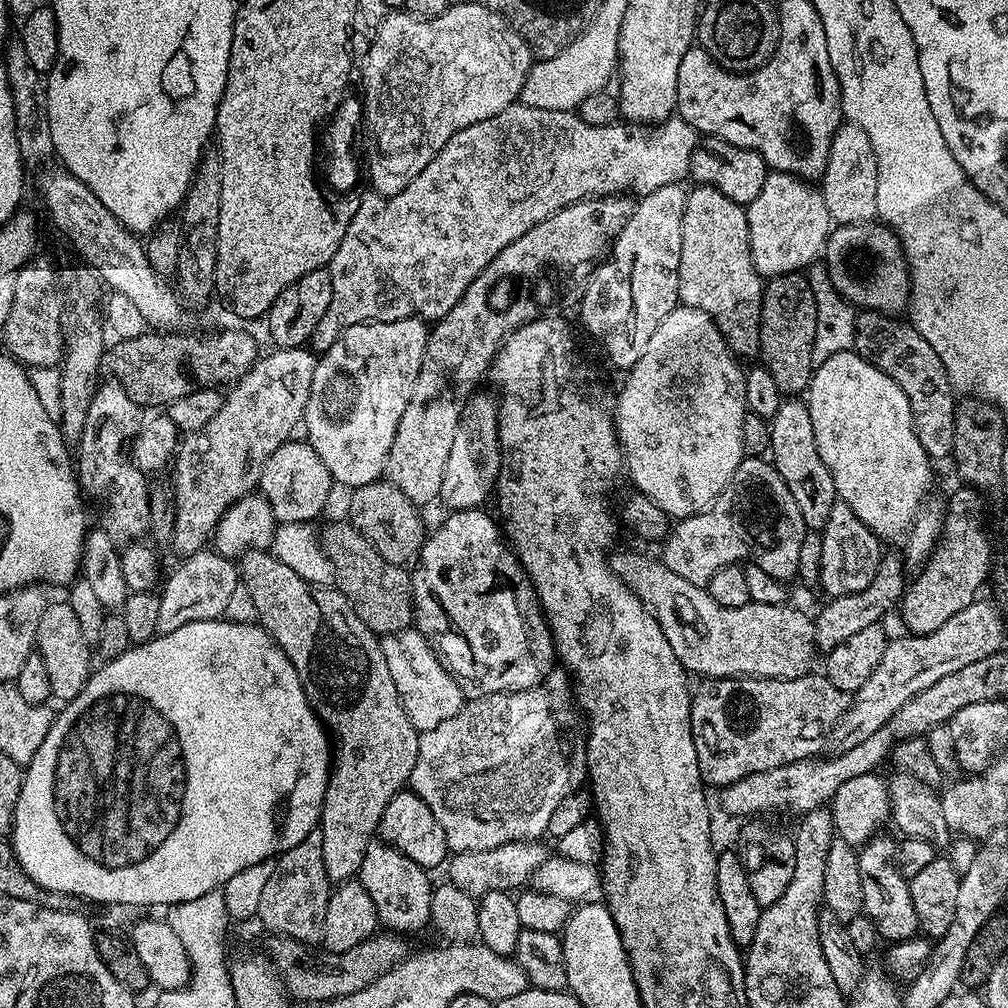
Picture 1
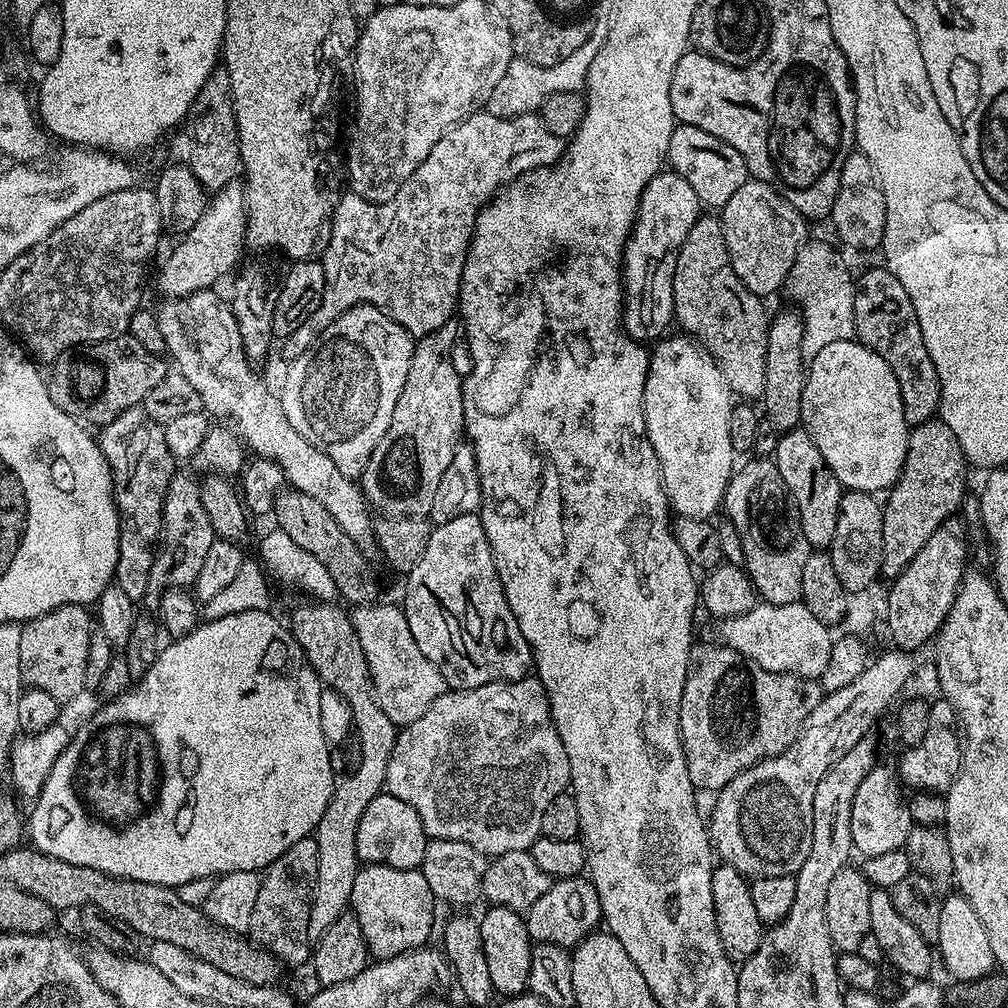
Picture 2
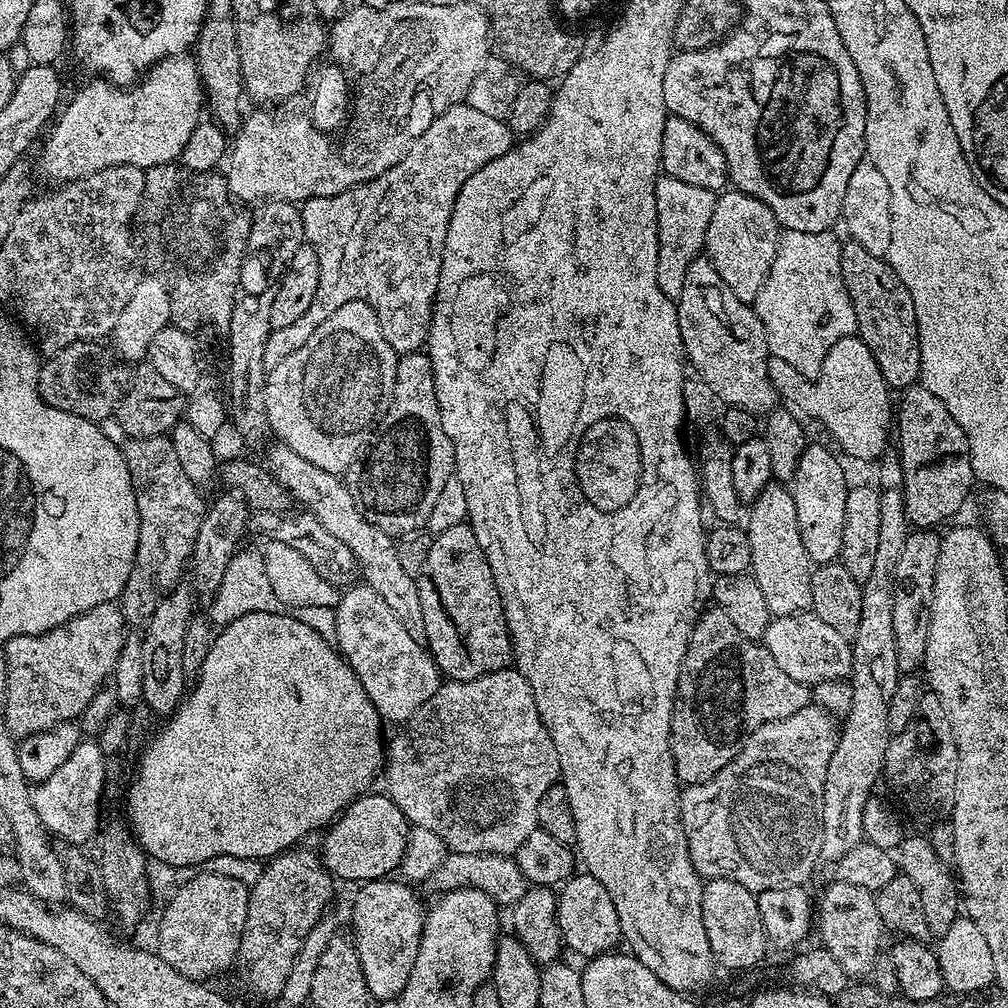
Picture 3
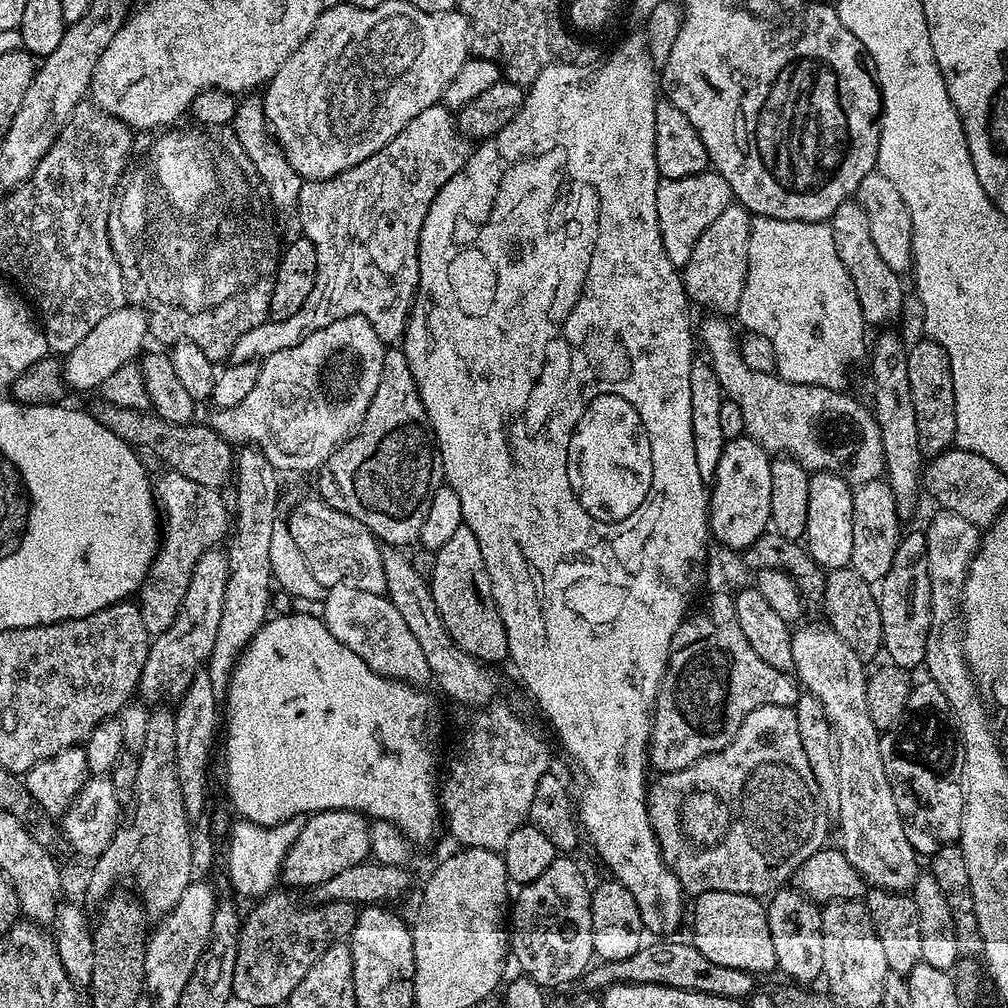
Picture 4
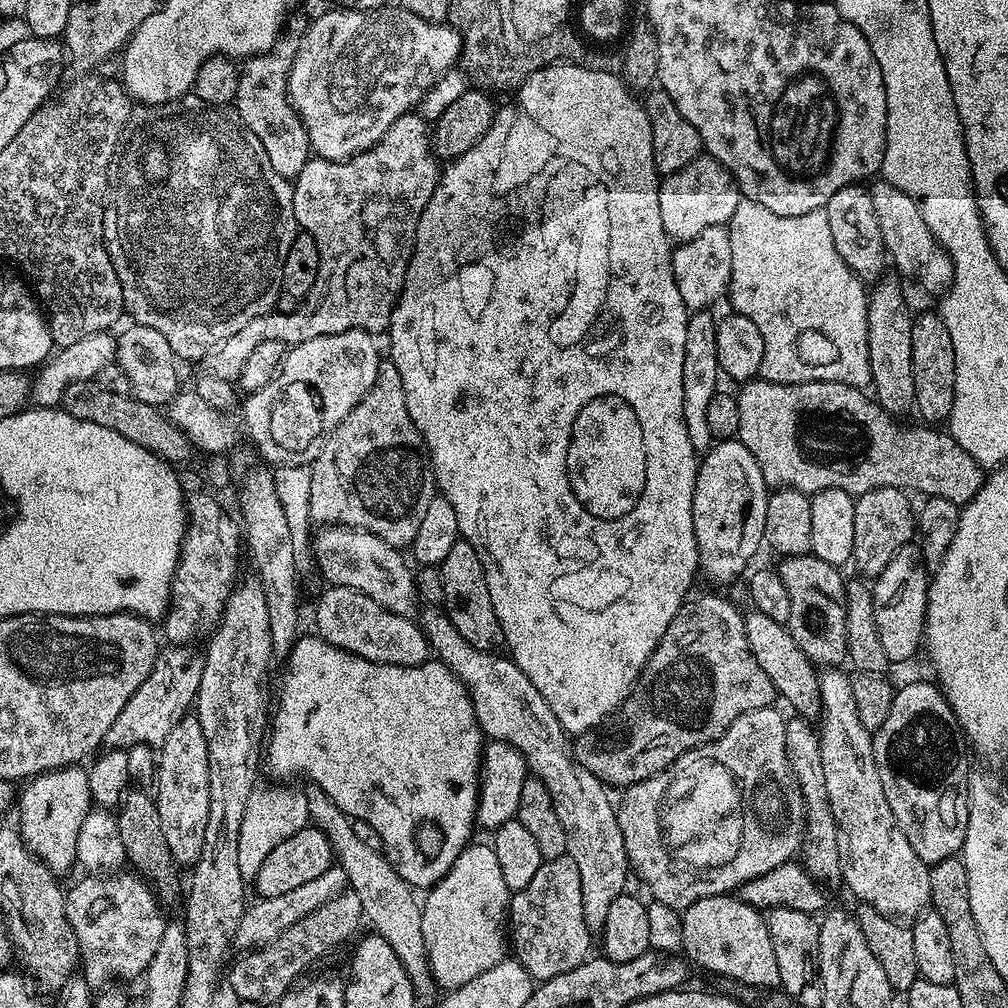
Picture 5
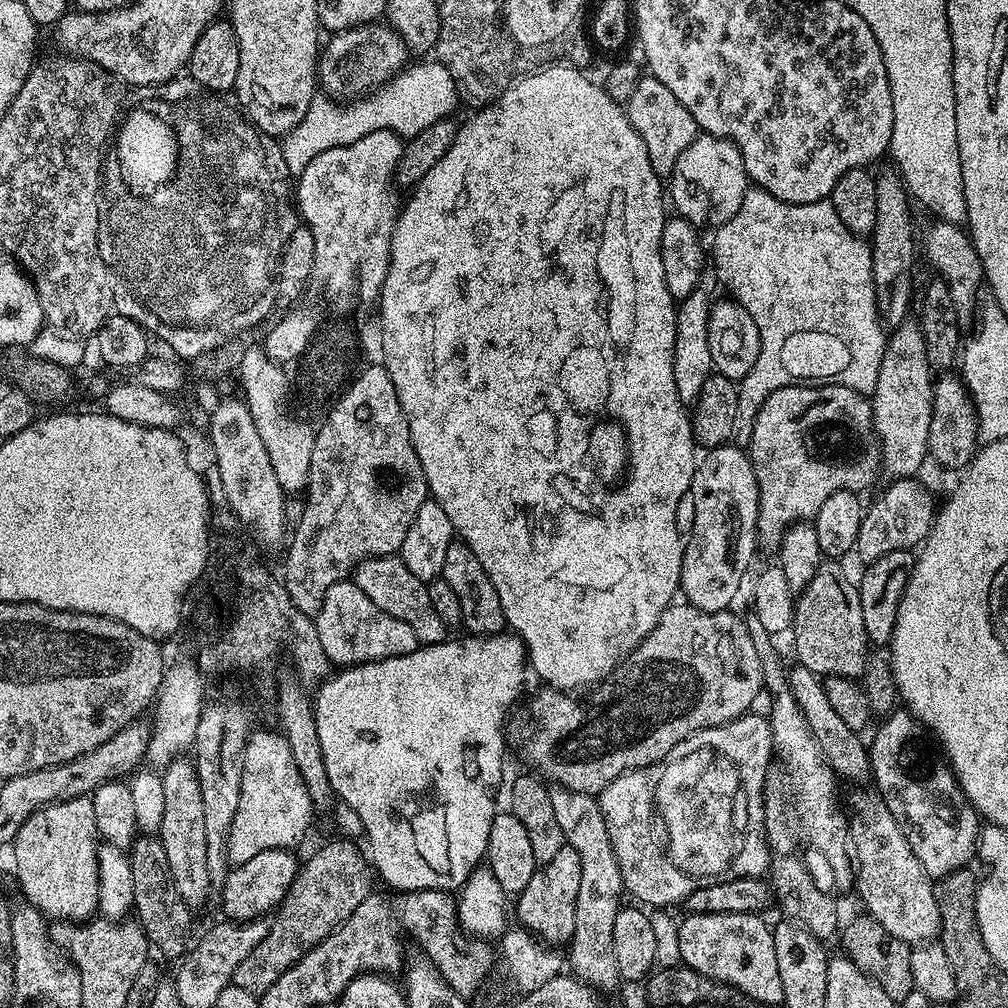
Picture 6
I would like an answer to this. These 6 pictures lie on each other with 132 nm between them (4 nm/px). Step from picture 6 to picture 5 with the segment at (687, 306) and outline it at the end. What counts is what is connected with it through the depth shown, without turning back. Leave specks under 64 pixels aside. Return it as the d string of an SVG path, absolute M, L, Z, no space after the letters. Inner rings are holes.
M696 310L689 315L686 326L686 358L682 358L682 418L690 434L690 446L700 454L706 453L714 444L712 431L706 422L706 409L710 407L710 398L714 398L714 394L721 387L720 380L722 381L722 373L718 366L718 320L717 317L712 317L712 314L708 310Z

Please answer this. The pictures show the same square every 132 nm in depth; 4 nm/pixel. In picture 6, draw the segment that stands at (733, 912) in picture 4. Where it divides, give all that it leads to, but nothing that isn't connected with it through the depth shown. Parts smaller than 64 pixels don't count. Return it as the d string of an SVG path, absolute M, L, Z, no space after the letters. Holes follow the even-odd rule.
M747 912L746 914L688 914L685 920L679 921L680 929L678 930L678 950L680 951L680 959L685 965L694 970L698 970L698 974L706 974L710 978L714 978L718 982L726 982L731 988L742 990L742 994L746 994L750 998L754 998L758 1002L762 1002L765 1006L783 1005L784 995L782 994L782 978L778 978L778 958L774 955L774 938L772 937L772 928L764 925L760 921L759 915Z

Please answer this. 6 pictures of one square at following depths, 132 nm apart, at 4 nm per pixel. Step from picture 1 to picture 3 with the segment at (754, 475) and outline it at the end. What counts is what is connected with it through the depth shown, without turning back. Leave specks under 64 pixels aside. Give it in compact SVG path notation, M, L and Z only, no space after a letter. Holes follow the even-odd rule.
M769 482L747 512L746 531L752 555L750 574L758 582L766 598L766 606L773 617L809 611L812 607L811 576L814 565L806 554L806 546L802 546L791 491L783 483Z

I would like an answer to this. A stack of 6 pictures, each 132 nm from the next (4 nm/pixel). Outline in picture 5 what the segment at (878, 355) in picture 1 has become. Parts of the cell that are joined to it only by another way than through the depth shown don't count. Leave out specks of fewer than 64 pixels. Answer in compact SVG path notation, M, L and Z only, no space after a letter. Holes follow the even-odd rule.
M863 183L842 186L834 198L822 211L830 222L830 234L834 237L834 248L838 254L842 254L842 260L850 266L857 278L865 282L875 282L885 273L884 260L886 262L886 249L882 238L882 226L878 226L878 214L874 212L874 202L872 201L871 191Z

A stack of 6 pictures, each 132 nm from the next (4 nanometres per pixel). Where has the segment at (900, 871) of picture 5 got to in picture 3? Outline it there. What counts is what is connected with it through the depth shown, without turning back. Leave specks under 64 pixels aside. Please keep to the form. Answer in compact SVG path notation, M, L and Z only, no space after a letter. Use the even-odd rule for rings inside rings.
M811 610L777 616L764 631L762 643L768 652L786 670L790 678L809 686L827 680L842 680L852 675L852 646L850 640L822 622Z

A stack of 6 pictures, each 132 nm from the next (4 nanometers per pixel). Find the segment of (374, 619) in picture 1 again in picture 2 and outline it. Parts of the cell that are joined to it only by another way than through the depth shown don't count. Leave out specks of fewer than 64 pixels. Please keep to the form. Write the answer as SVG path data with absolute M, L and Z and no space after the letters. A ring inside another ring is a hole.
M285 490L276 498L274 509L275 527L280 528L286 534L290 534L297 546L302 546L302 550L307 550L309 554L314 554L326 570L330 570L330 578L334 578L334 586L341 597L352 603L352 606L371 604L377 599L380 592L380 584L376 581L376 572L372 569L370 561L364 557L365 549L334 522L334 514L318 502L318 498L310 498L310 494L302 494L295 490Z

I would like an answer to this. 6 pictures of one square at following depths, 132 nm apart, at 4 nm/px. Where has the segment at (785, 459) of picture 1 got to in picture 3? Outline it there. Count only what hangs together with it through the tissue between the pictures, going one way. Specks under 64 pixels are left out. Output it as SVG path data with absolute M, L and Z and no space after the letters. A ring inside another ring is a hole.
M809 443L802 458L798 458L798 470L790 481L794 510L798 514L798 530L802 534L802 546L806 546L806 554L816 566L839 561L842 526L846 526L846 498L850 481L844 477L844 468L840 465L841 457L829 448L824 444Z

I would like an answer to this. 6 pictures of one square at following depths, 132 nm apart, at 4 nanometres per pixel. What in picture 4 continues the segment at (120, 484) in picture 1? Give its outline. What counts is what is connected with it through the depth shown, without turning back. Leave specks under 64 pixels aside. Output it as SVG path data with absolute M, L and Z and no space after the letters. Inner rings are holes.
M171 470L165 473L154 484L154 495L162 513L162 539L138 593L142 622L149 634L157 631L156 624L167 626L174 622L194 566L206 550L217 547L230 532L230 508L224 505L217 489L198 486L198 482L190 482L190 478Z

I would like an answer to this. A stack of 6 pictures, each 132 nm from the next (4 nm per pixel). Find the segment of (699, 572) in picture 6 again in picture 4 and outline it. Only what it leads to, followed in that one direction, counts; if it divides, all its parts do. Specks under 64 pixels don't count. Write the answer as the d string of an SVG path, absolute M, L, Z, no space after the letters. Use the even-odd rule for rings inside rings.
M746 434L725 441L709 493L709 531L715 541L742 552L767 531L771 523L771 461L765 448Z

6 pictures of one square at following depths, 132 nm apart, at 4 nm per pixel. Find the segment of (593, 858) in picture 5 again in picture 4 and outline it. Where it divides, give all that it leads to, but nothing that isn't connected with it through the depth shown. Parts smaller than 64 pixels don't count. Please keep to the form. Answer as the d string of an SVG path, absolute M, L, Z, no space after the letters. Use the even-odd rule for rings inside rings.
M396 546L385 547L382 551L382 566L386 570L386 595L398 614L406 621L406 627L418 646L422 646L422 655L432 671L431 679L440 683L440 688L452 700L461 700L472 706L487 706L497 699L496 676L489 665L475 660L470 654L462 651L448 636L442 618L438 614L438 606L434 606L432 585L418 570L414 570L411 559L403 556Z

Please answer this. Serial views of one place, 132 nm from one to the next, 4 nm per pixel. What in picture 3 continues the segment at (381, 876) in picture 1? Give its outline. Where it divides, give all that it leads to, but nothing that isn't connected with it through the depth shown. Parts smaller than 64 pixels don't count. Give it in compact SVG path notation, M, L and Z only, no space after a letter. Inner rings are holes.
M400 878L369 880L359 885L360 893L352 904L350 932L356 941L362 974L366 974L368 995L373 1001L392 1002L403 994L419 954L426 908L407 887L409 885Z

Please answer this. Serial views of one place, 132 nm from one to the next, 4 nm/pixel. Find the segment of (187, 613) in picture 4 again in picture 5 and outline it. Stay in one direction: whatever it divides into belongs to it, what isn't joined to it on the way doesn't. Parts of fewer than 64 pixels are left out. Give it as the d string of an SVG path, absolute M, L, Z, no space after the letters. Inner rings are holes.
M168 648L165 652L163 649L146 682L134 690L130 702L122 706L122 714L118 714L110 730L106 730L104 744L112 750L127 750L139 744L159 746L166 734L170 734L176 723L195 705L203 669L203 659L188 648Z

